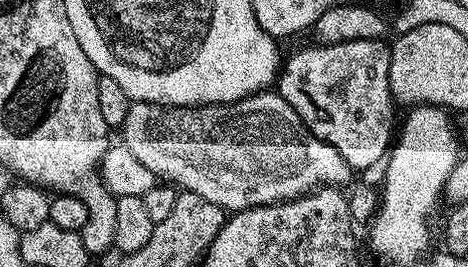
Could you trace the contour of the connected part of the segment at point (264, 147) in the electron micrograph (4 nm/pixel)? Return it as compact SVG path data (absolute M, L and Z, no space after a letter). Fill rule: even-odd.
M274 90L258 92L231 104L205 104L202 108L166 108L163 104L134 102L128 110L128 118L124 118L120 135L126 149L141 165L152 170L156 178L163 176L166 179L163 181L183 192L200 194L200 198L216 202L216 206L230 214L265 204L282 204L305 196L315 188L351 183L352 169L348 162L344 162L332 145L312 135L300 114L296 114L296 110Z

